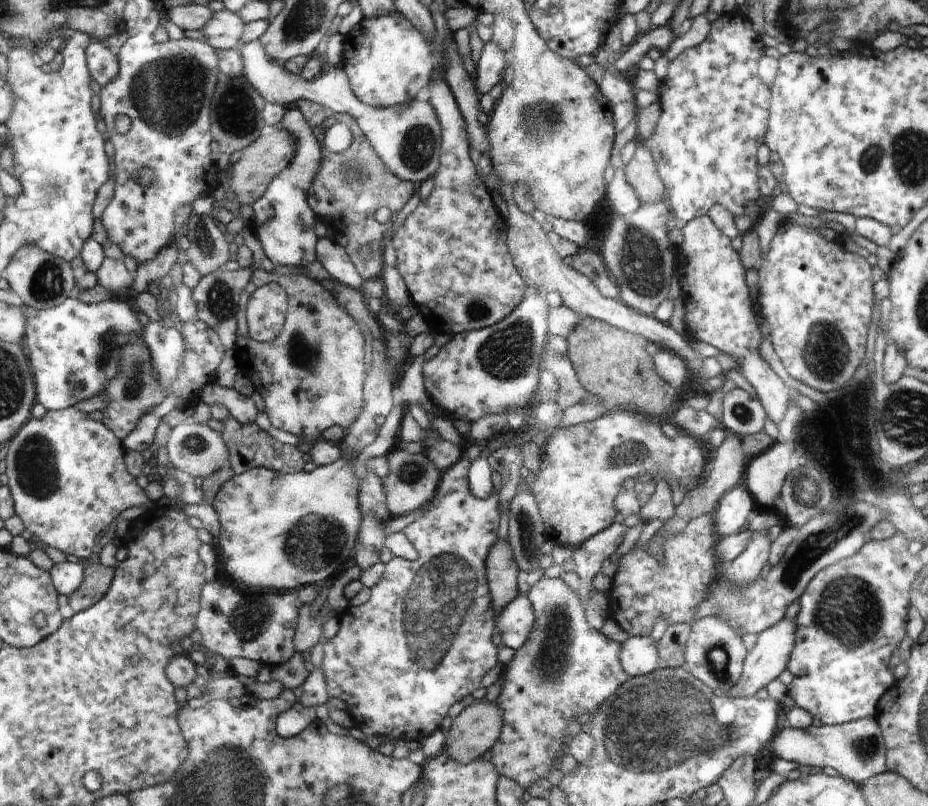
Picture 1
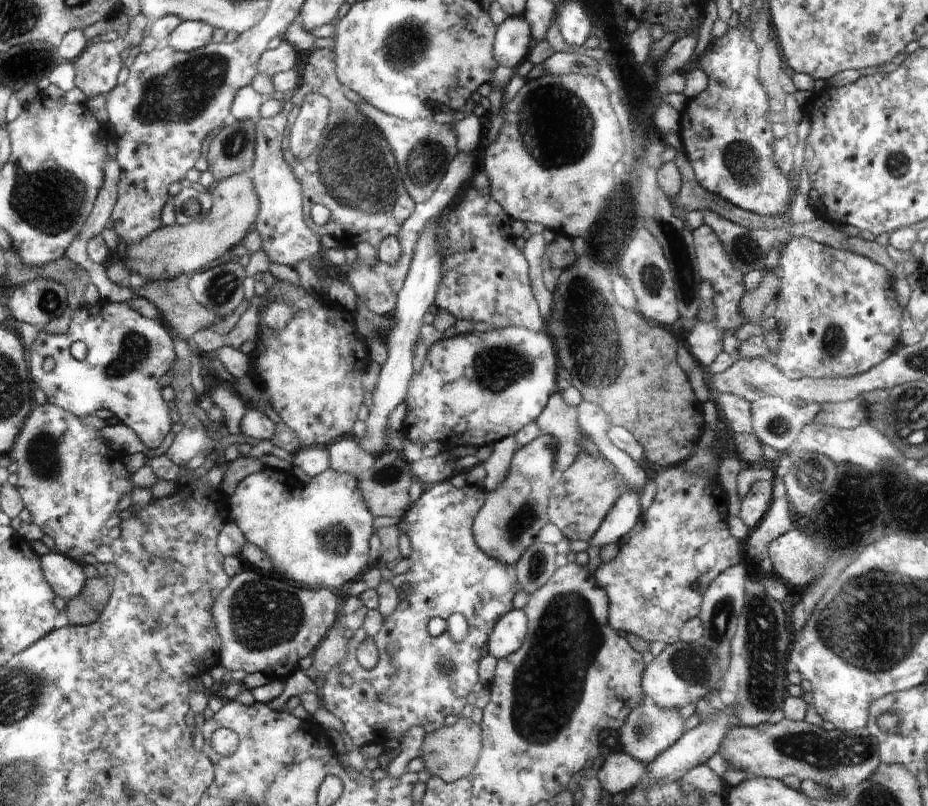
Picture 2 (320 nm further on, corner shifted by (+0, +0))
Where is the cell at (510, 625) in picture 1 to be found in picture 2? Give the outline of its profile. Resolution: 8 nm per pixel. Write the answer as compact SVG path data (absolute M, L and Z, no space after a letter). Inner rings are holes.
M514 609L512 613L506 613L489 634L489 654L499 661L516 652L526 633L527 616L523 609Z

